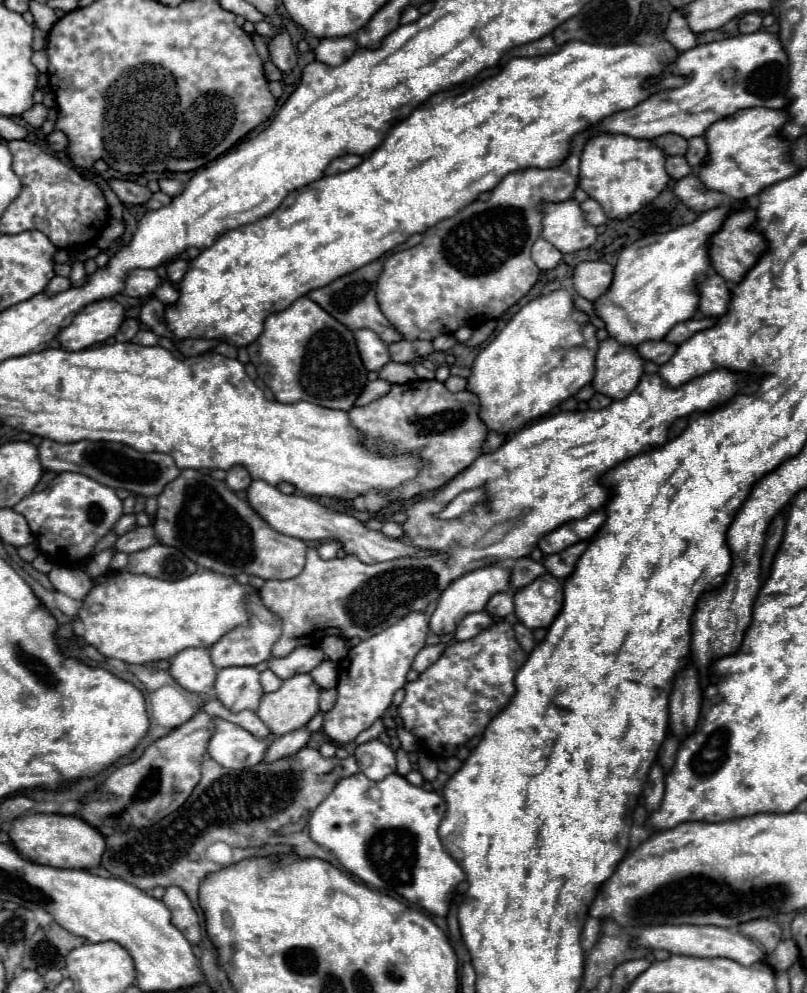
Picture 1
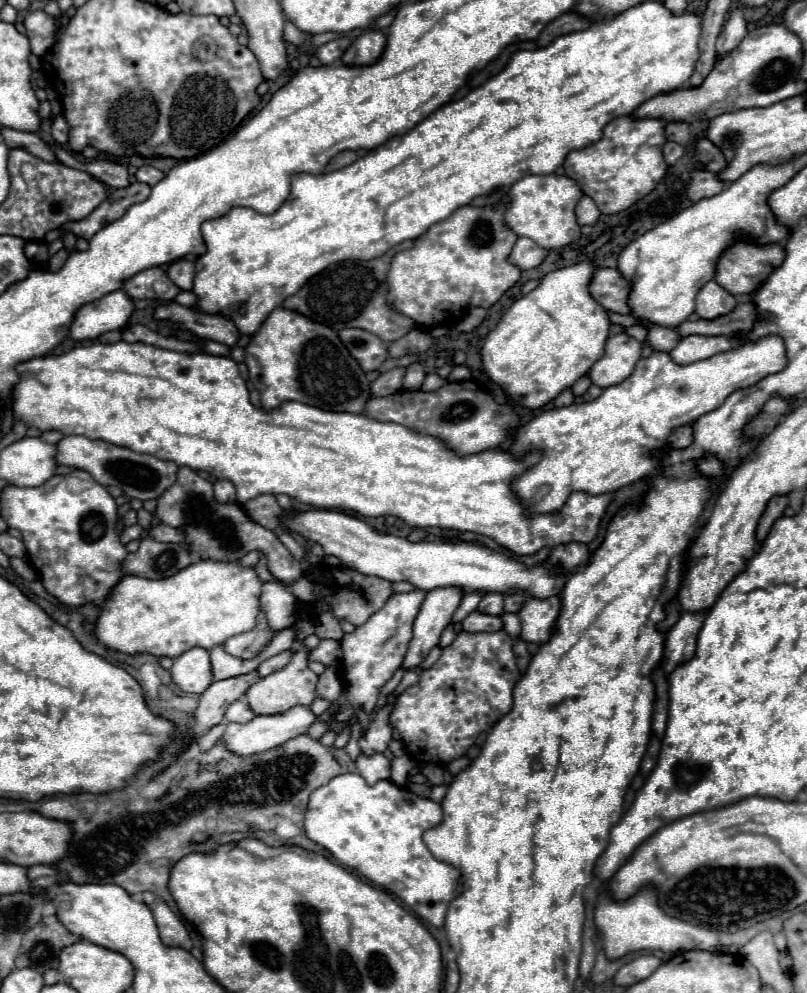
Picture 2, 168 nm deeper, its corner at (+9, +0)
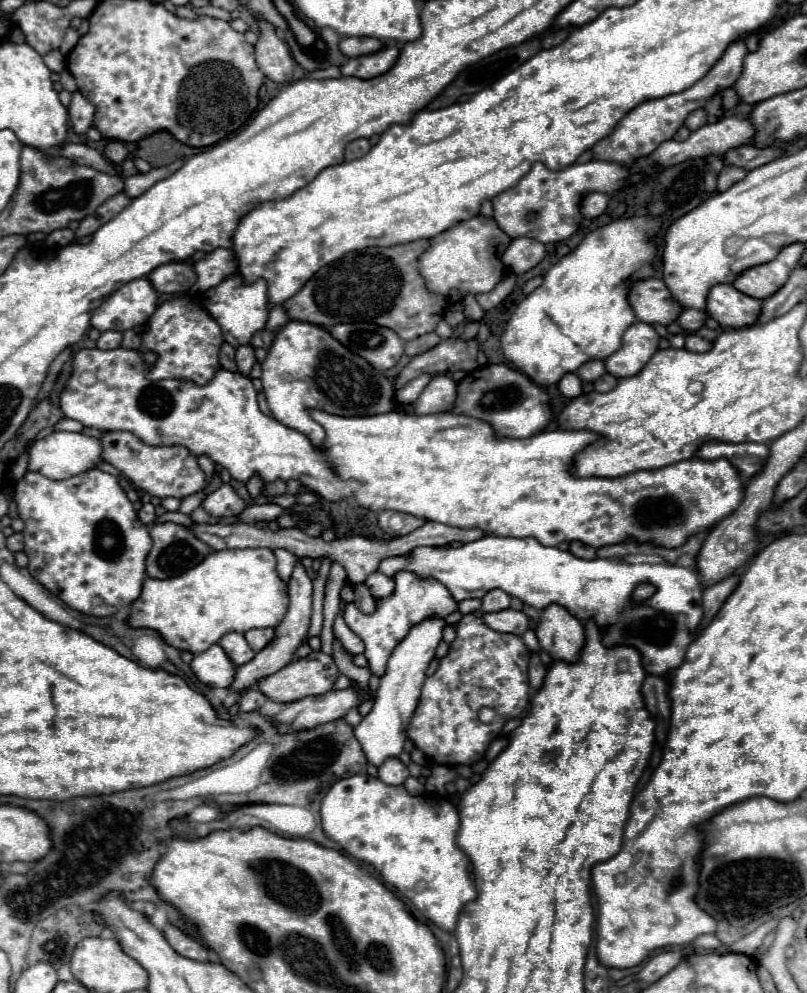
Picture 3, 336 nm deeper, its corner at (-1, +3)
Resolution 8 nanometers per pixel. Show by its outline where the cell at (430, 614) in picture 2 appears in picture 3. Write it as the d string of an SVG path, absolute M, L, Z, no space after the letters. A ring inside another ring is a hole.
M428 618L414 626L410 634L394 648L386 672L380 678L380 688L376 690L376 702L374 708L364 716L364 720L354 728L354 736L362 744L362 750L368 758L370 764L376 768L382 766L388 758L398 758L398 754L404 748L404 742L407 738L406 728L408 722L416 710L420 690L426 678L426 668L430 660L434 658L434 650L438 642L442 640L442 630L444 630L444 620L440 618Z

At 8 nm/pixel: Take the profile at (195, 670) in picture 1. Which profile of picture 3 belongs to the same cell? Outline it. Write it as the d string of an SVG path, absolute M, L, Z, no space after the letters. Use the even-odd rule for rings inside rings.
M212 644L206 652L196 654L190 666L198 680L212 688L228 688L236 676L236 666L220 644Z

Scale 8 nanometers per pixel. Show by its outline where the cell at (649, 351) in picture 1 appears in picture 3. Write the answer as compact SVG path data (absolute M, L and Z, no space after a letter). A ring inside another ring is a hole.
M690 308L690 310L684 310L684 312L680 314L678 324L680 324L684 330L694 332L694 330L698 330L700 326L704 326L706 316L708 316L706 310L694 310L694 308Z

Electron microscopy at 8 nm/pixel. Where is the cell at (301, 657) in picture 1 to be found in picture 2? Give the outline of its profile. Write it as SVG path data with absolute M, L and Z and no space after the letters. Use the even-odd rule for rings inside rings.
M332 639L320 641L320 645L308 653L308 661L320 661L326 667L336 665L340 661L340 657L342 657L340 643L338 641L332 641Z

